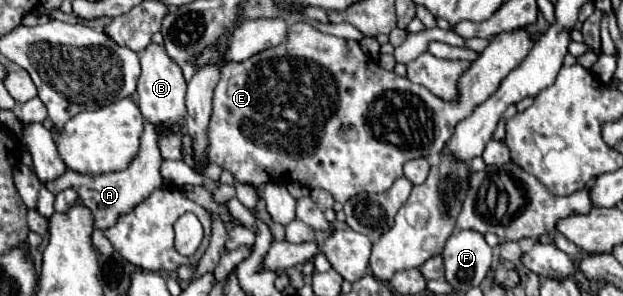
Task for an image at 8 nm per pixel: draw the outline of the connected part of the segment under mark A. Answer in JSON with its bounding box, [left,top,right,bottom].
[43,123,163,229]

